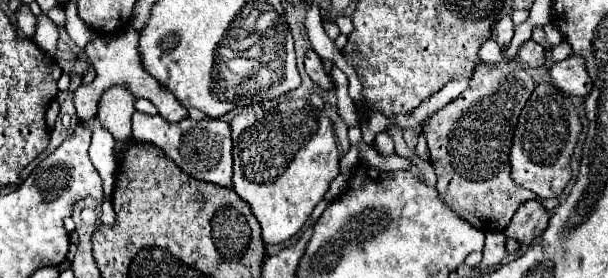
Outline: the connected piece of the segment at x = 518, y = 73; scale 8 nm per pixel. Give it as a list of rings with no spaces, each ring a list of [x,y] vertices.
[[[514,60],[482,64],[470,78],[470,86],[424,126],[430,162],[438,176],[440,198],[466,222],[482,232],[504,230],[520,204],[538,196],[510,178],[510,138],[518,114],[534,92],[532,76]]]

